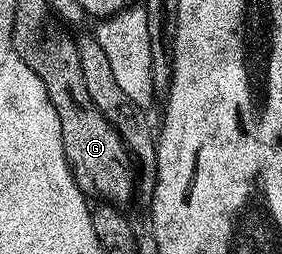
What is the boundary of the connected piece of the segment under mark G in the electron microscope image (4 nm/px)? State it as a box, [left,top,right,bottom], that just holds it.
[30,36,138,207]

